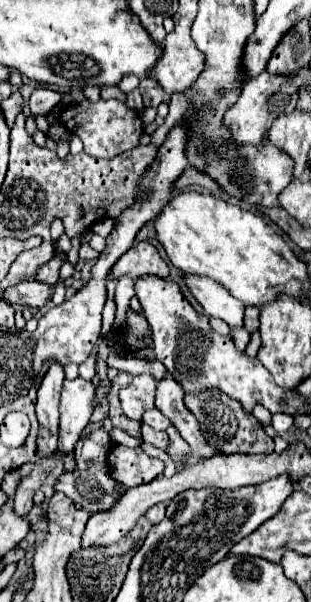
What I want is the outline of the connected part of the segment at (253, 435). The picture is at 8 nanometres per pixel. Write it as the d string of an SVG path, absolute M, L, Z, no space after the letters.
M206 391L204 395L186 395L184 403L190 409L190 413L198 419L206 441L210 445L218 447L220 453L224 453L224 455L232 455L232 453L272 453L274 439L264 433L264 429L254 419L254 415L248 415L240 407L240 403L236 403L234 399L228 399L228 395L224 395L220 391Z

